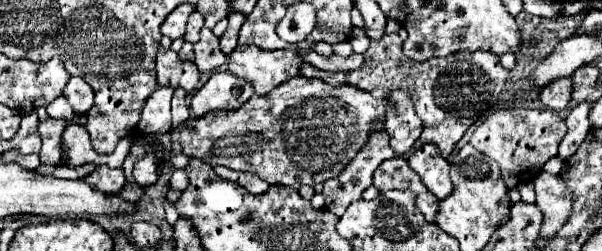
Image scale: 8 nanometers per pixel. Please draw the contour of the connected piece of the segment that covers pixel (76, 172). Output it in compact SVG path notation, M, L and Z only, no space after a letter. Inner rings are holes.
M87 163L83 167L47 167L47 165L41 165L37 171L43 175L57 175L57 177L63 177L63 179L83 179L87 173L91 173L95 169L93 163Z

